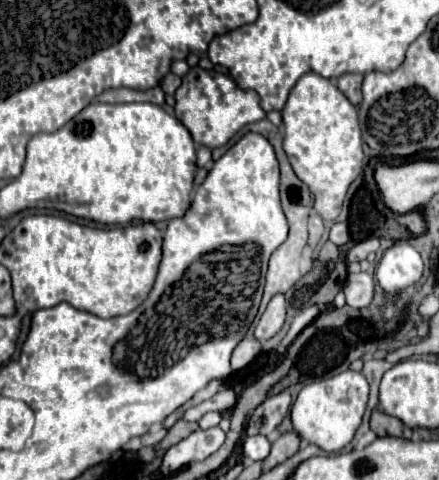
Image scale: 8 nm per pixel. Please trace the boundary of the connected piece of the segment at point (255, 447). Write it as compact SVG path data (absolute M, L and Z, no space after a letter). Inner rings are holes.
M256 434L256 436L248 436L242 444L242 450L244 450L244 456L252 458L252 460L264 460L270 452L270 442L266 436L262 434Z

